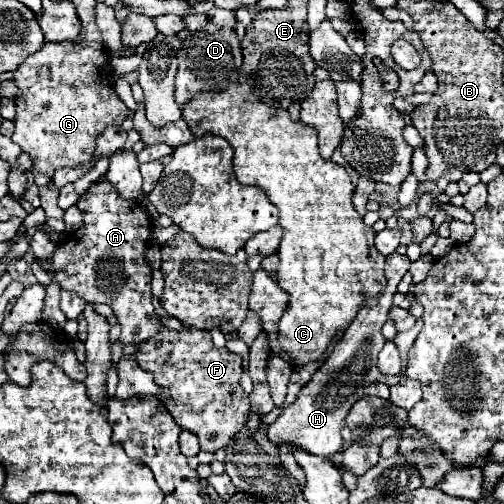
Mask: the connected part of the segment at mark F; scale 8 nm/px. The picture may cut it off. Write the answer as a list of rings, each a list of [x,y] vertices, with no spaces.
[[[161,328],[161,334],[139,344],[135,358],[143,370],[153,374],[157,386],[167,388],[167,412],[183,430],[199,438],[201,450],[217,452],[225,448],[245,426],[251,402],[239,386],[241,358],[227,348],[215,348],[207,330]]]

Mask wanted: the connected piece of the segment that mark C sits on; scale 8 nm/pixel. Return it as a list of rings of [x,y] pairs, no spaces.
[[[233,84],[219,92],[195,94],[181,108],[183,120],[187,122],[195,138],[203,134],[215,134],[225,138],[233,148],[233,170],[241,184],[261,186],[269,200],[279,208],[279,226],[283,228],[279,246],[279,266],[277,278],[279,286],[289,292],[289,308],[279,322],[279,342],[285,352],[295,358],[295,366],[319,360],[335,330],[347,328],[363,304],[377,298],[387,284],[383,274],[385,256],[377,252],[373,238],[375,230],[365,226],[357,210],[353,208],[353,182],[347,170],[331,160],[323,160],[317,148],[317,130],[313,126],[293,122],[289,112],[283,108],[273,108],[261,102],[247,84]]]

